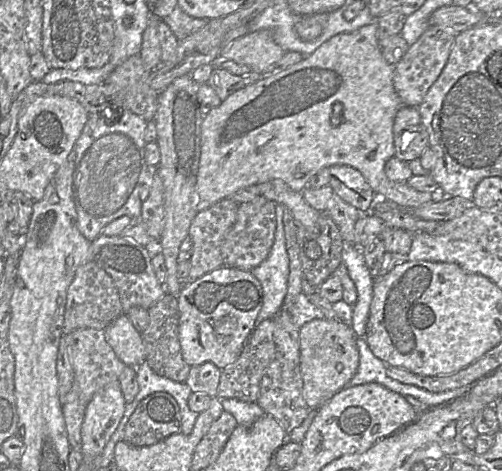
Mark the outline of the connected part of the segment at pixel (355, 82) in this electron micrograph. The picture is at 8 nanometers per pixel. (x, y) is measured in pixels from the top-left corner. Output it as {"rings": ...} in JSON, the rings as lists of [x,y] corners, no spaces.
{"rings":[[[373,21],[354,32],[333,36],[300,63],[265,75],[234,92],[204,117],[196,182],[197,212],[230,198],[243,188],[271,180],[282,180],[292,190],[302,192],[313,175],[333,165],[357,169],[378,198],[403,209],[414,209],[433,201],[430,192],[420,192],[406,182],[392,181],[384,172],[385,163],[395,156],[393,122],[404,104],[393,85],[394,66],[381,53],[377,30],[377,22]]]}

